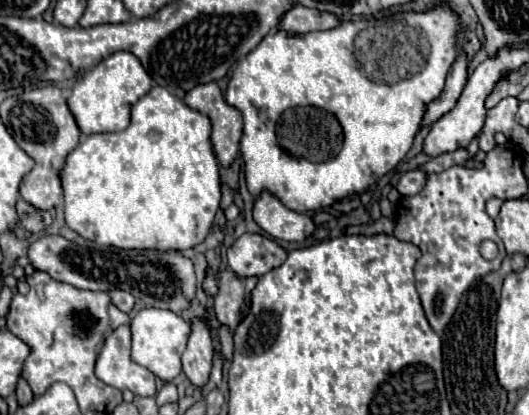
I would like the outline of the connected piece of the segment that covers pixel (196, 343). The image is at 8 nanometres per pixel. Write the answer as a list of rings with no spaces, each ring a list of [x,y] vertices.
[[[195,319],[191,325],[191,337],[181,361],[183,361],[183,373],[197,389],[203,389],[209,381],[211,357],[213,357],[213,345],[211,345],[209,329],[203,319]]]

